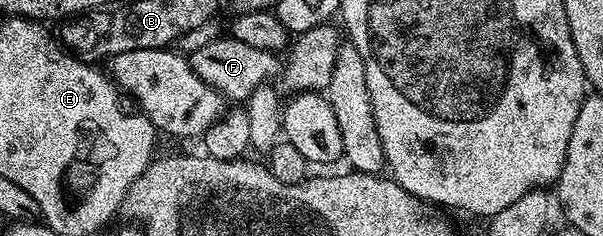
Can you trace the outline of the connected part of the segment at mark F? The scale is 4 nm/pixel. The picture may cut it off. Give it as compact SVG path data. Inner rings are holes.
M220 35L214 41L209 41L204 47L200 47L200 51L189 54L188 60L192 71L196 71L196 75L200 75L200 79L204 79L204 83L208 83L208 87L212 87L217 93L230 103L244 103L252 95L252 91L256 91L256 87L273 82L280 73L280 57L273 49L261 49L260 47L248 47L248 43L240 43L240 39L229 35Z

